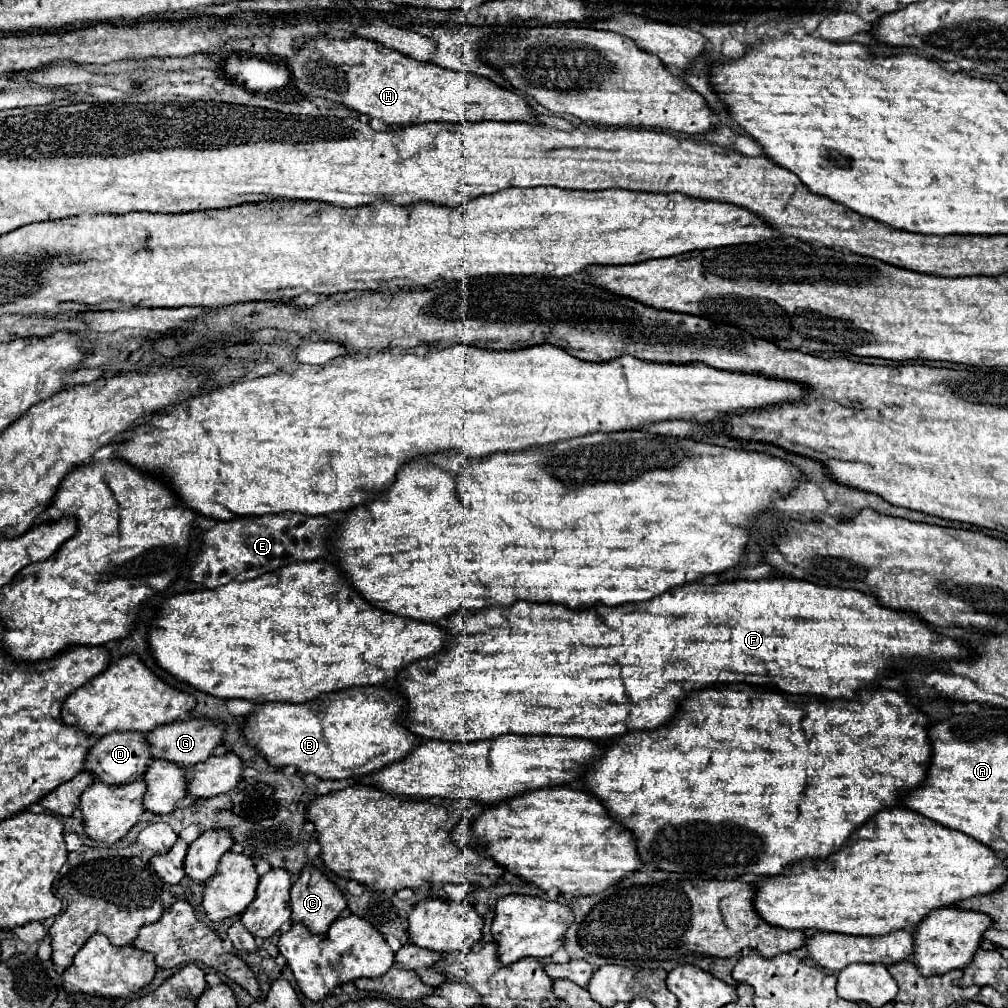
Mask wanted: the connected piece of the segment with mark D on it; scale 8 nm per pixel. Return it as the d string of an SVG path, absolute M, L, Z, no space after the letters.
M111 732L107 736L97 738L93 748L89 748L85 758L85 770L93 772L93 776L105 784L129 784L145 774L147 762L151 762L151 756L149 756L149 744L145 742L145 734Z

